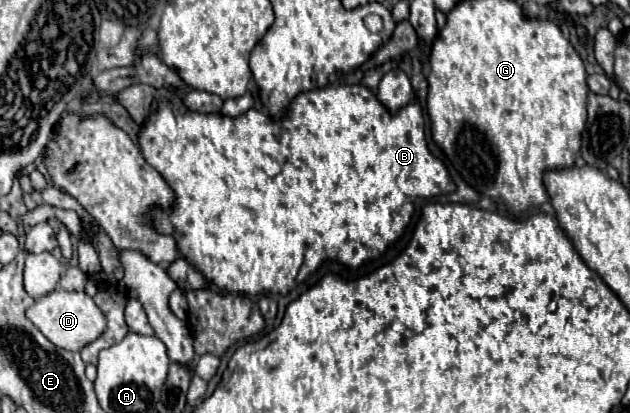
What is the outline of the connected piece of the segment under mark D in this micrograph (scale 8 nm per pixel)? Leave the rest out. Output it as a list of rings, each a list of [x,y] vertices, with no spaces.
[[[54,290],[34,302],[34,306],[28,310],[28,318],[54,346],[74,352],[82,350],[86,344],[96,340],[106,328],[104,312],[94,304],[94,300],[86,292]]]

